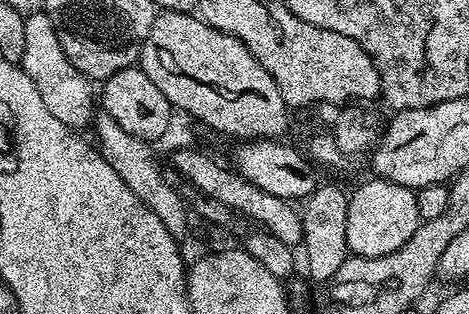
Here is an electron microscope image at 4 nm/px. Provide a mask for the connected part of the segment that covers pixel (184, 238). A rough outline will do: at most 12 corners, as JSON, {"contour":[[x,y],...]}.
{"contour":[[94,116],[101,157],[137,193],[184,256],[208,254],[187,228],[188,200],[163,176],[152,144]]}

